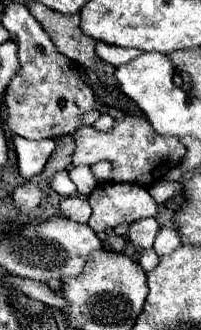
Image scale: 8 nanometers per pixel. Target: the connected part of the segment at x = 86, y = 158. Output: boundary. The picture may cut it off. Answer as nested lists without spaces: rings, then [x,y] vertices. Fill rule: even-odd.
[[[125,116],[123,120],[117,120],[109,132],[77,128],[73,132],[73,138],[75,138],[75,152],[71,156],[73,158],[71,164],[75,168],[69,172],[69,176],[75,182],[79,194],[85,194],[85,196],[89,196],[91,190],[99,184],[89,168],[91,164],[95,164],[99,160],[107,160],[113,164],[115,182],[131,182],[131,184],[149,188],[161,176],[165,176],[171,168],[175,168],[179,164],[179,160],[185,156],[185,146],[181,144],[181,140],[177,140],[173,136],[155,134],[151,130],[151,124],[141,116]]]

